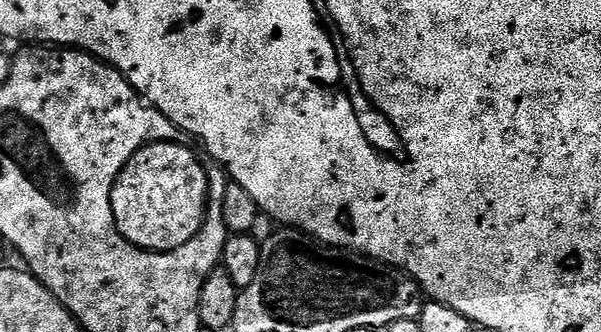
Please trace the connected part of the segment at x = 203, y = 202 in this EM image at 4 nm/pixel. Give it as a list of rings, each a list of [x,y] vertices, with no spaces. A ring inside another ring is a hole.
[[[161,138],[141,146],[122,168],[112,188],[112,214],[130,244],[165,253],[181,248],[198,234],[210,197],[209,178],[196,154],[183,144]]]

